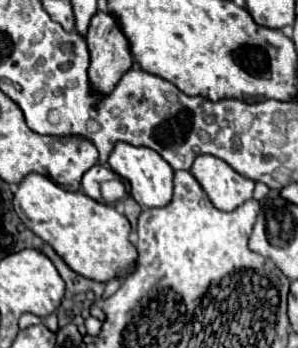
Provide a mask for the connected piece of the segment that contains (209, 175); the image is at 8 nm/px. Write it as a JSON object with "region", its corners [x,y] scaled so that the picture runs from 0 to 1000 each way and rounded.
{"region":[[[668,445],[641,497],[701,560],[708,583],[742,606],[789,606],[849,566],[856,526],[789,497],[755,463],[715,445]]]}

